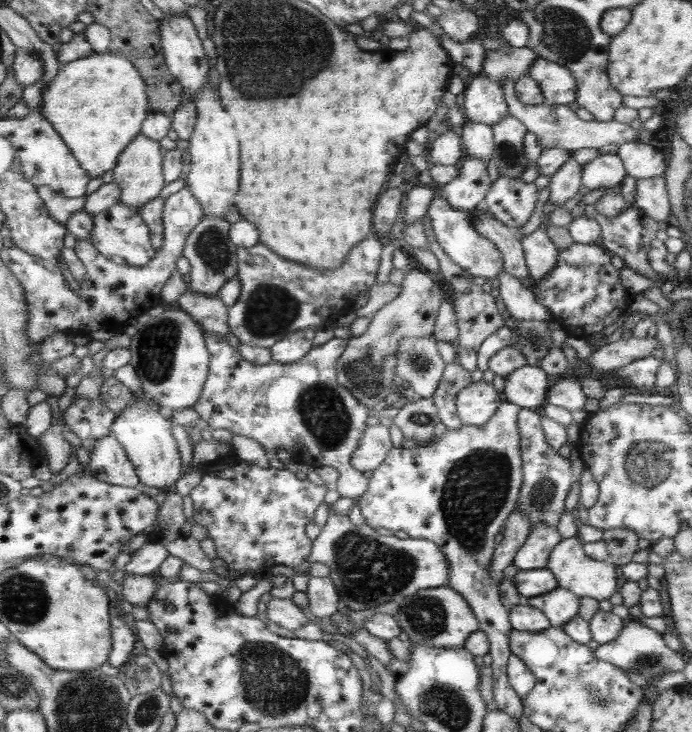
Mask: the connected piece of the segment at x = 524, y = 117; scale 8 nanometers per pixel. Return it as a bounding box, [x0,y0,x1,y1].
[500,80,645,152]

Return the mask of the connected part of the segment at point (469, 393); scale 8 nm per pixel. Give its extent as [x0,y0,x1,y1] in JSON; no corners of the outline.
[457,380,500,426]

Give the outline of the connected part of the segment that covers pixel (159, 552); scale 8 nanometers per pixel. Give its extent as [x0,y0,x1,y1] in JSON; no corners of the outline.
[125,539,171,575]

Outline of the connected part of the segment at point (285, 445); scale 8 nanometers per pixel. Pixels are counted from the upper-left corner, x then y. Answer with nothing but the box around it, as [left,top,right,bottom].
[194,331,370,499]

